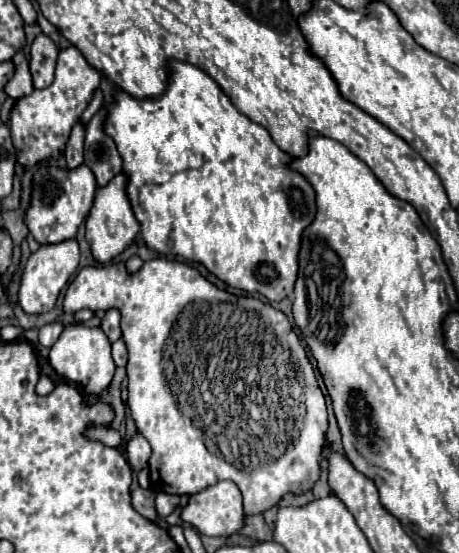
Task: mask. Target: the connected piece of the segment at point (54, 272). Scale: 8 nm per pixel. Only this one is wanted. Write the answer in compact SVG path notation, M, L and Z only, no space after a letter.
M67 239L61 243L53 245L41 245L27 261L23 277L21 277L21 287L19 287L19 305L23 307L25 313L47 313L57 297L59 291L65 287L69 277L77 271L79 267L79 243L77 239Z

